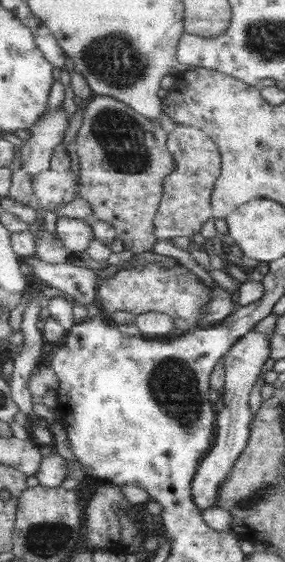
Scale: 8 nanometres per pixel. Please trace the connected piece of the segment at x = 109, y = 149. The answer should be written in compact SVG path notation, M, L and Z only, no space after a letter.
M95 96L90 103L85 106L83 123L77 132L77 138L75 140L77 155L79 159L79 172L81 172L81 197L90 202L92 209L94 210L93 219L104 220L110 222L117 231L118 238L121 239L126 246L126 250L132 254L145 251L152 251L153 246L157 244L158 238L156 235L154 220L158 214L158 208L162 203L163 193L164 193L164 183L171 174L171 171L175 168L174 157L171 155L168 149L168 136L169 133L163 130L161 122L159 119L153 120L143 114L139 114L130 105L125 104L123 101L117 100L112 96Z

